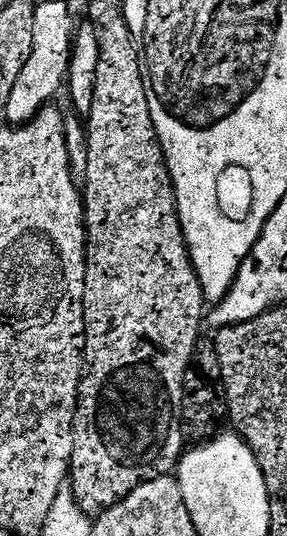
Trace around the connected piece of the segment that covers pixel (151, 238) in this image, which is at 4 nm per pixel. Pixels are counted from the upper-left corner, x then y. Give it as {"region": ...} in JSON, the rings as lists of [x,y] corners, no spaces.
{"region":[[[113,18],[99,29],[100,53],[98,54],[97,82],[94,86],[93,110],[86,116],[86,139],[88,142],[88,169],[82,177],[84,198],[84,222],[86,225],[86,255],[88,269],[84,275],[84,367],[80,374],[80,389],[76,399],[76,417],[72,423],[74,446],[71,450],[68,480],[70,490],[75,495],[80,509],[89,516],[98,516],[106,509],[113,508],[124,500],[140,484],[159,476],[167,476],[179,465],[180,457],[186,451],[186,425],[182,419],[184,410],[184,377],[192,362],[194,346],[201,339],[200,315],[204,312],[206,301],[204,291],[198,282],[192,260],[188,257],[188,244],[180,225],[180,215],[176,209],[176,191],[168,164],[164,161],[164,148],[156,136],[154,118],[150,118],[150,106],[146,98],[144,73],[140,50],[132,32],[123,19]]]}

